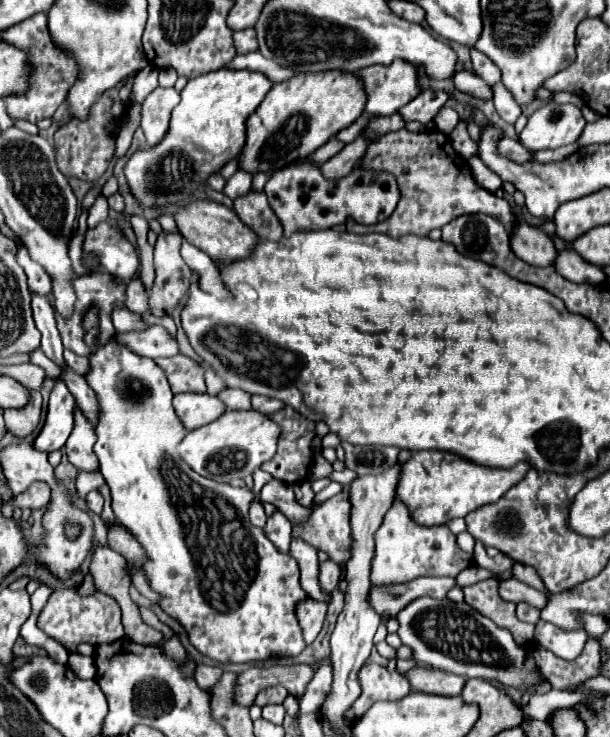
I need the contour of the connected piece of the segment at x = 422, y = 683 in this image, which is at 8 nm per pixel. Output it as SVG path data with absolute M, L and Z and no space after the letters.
M412 668L404 674L412 686L412 690L420 690L436 696L458 696L464 688L464 678L440 670Z

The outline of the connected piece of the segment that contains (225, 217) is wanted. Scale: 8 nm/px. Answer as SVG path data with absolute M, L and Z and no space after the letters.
M200 200L200 202L192 202L186 208L182 208L176 216L176 224L180 234L184 236L184 240L188 240L190 244L194 244L196 248L200 248L202 252L206 252L216 264L232 264L238 260L246 260L252 256L256 244L258 244L258 236L236 216L234 210L218 204L218 202L210 202L210 200Z

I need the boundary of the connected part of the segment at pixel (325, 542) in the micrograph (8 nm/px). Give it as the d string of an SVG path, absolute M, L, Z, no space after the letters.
M340 492L320 506L314 506L310 520L302 528L292 528L292 536L304 538L318 550L330 554L340 566L350 556L350 500L348 492Z

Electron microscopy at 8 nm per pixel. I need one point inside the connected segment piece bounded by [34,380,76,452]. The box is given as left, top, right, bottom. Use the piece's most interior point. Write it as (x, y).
(60, 416)

